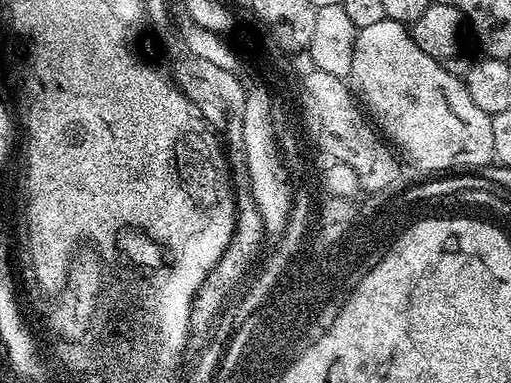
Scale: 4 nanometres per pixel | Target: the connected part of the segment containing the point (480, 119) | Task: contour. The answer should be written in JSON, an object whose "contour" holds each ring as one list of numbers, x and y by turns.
{"contour":[[385,18,374,25,365,25,356,30,353,69,349,83,375,127,399,151,403,150,421,170,437,171,433,173,463,173,468,169,475,169,471,167,483,167,495,159,491,116,477,109,477,104,473,97,469,97,462,78,451,76,445,71,440,60,417,49,411,39,410,30,404,24]]}

